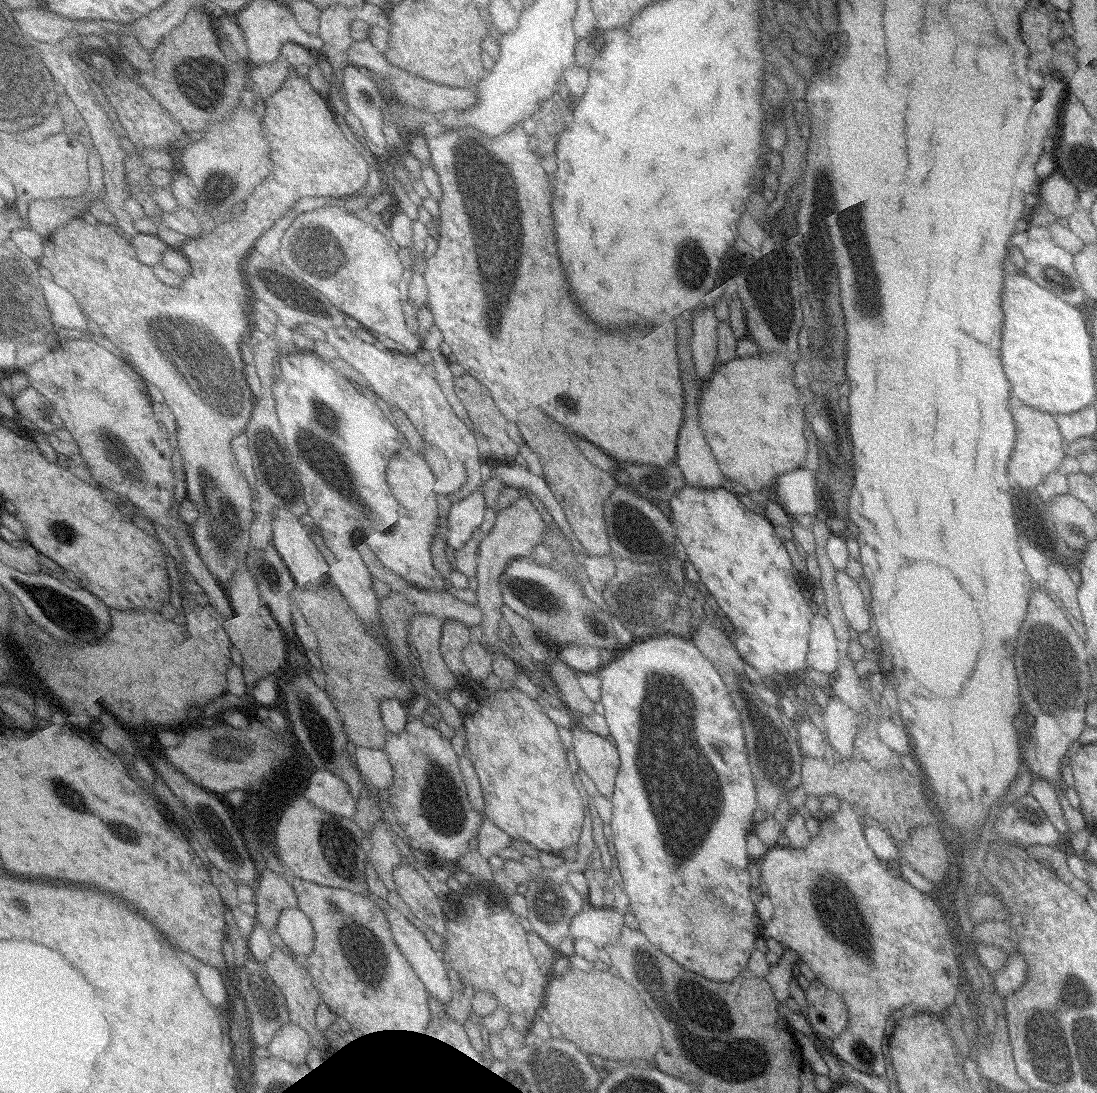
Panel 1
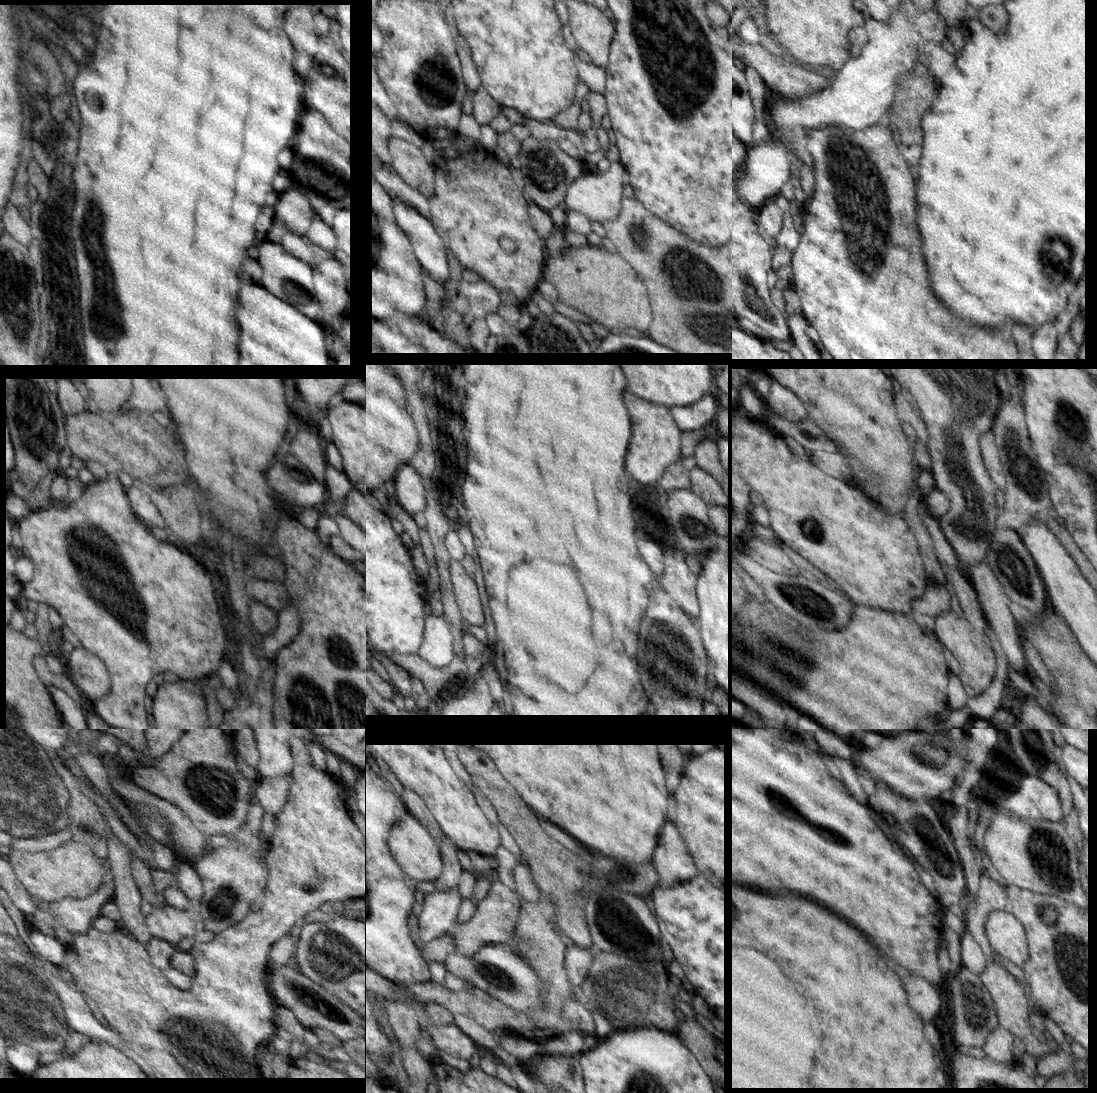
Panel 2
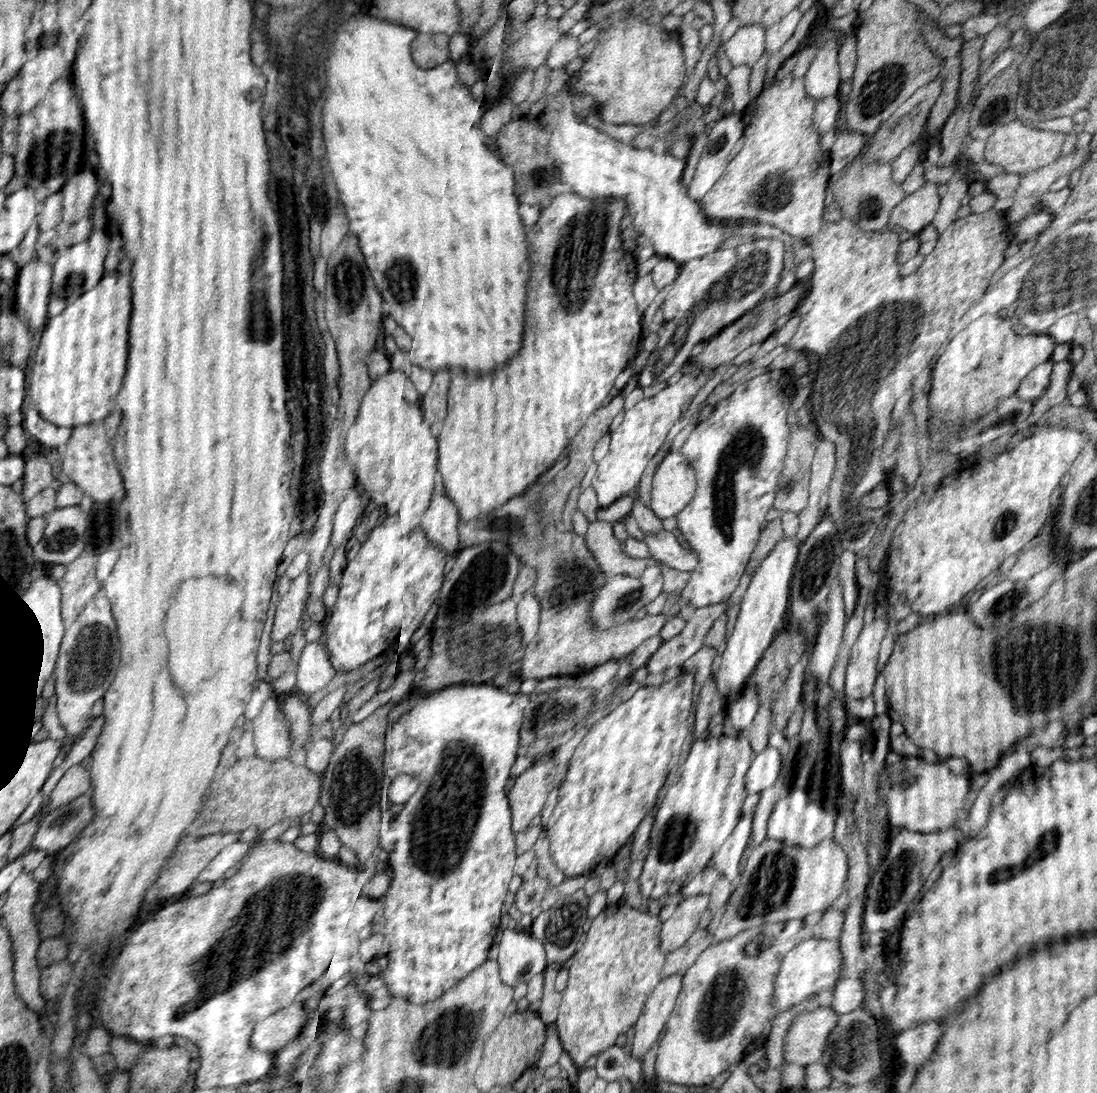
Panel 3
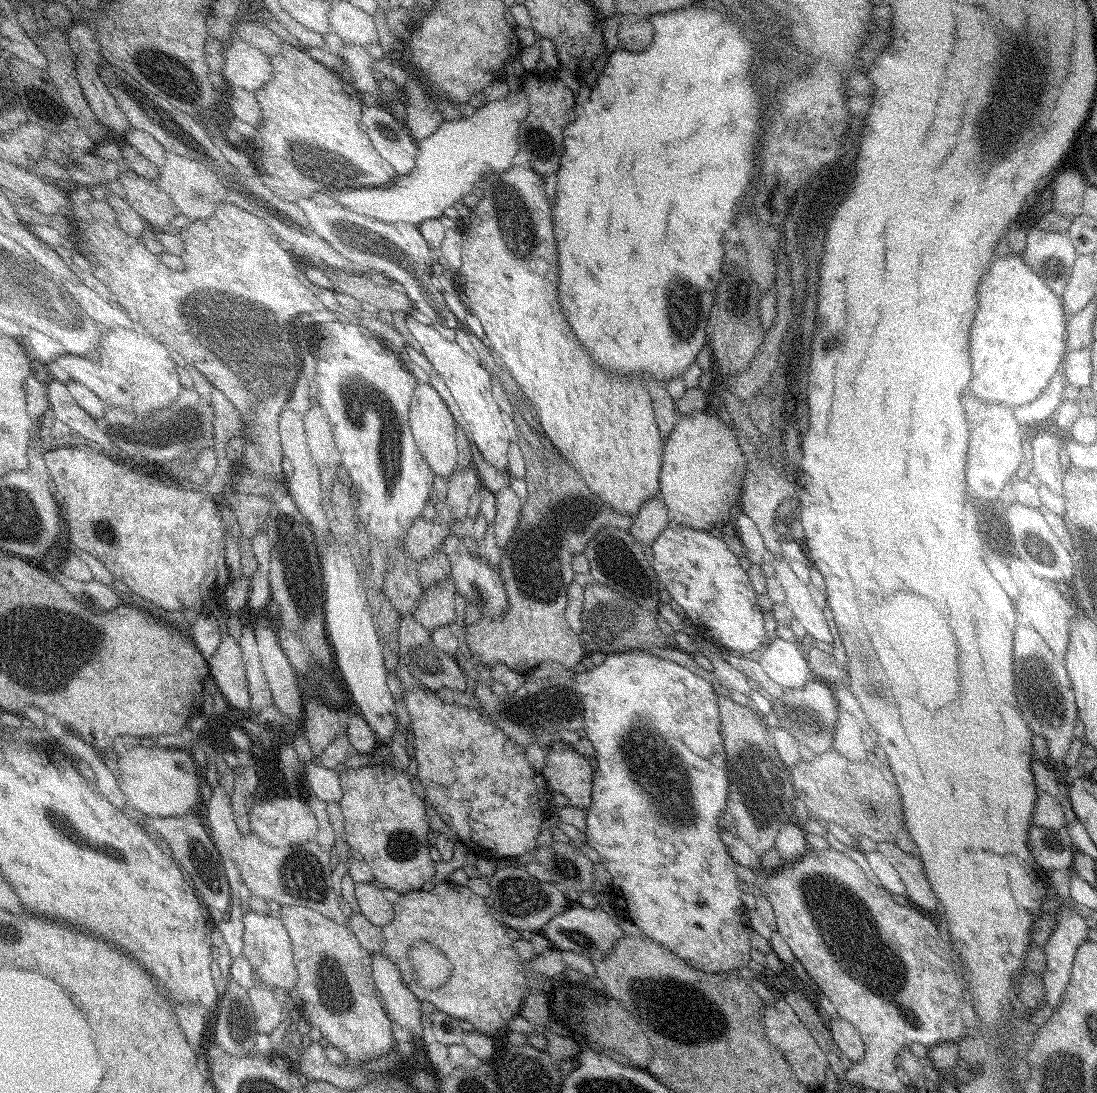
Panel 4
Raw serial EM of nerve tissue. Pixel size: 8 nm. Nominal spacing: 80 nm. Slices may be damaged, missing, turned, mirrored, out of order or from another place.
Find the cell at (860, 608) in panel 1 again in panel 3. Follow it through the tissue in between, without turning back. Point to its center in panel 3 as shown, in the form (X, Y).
(289, 613)

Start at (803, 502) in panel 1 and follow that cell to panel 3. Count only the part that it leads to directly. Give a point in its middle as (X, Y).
(347, 517)

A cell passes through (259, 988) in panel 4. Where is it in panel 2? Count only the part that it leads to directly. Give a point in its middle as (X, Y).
(1014, 1009)

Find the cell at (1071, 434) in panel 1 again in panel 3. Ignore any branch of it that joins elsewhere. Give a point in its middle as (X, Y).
(53, 437)

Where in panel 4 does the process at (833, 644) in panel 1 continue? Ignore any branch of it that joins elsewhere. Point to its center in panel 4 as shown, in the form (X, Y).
(784, 665)

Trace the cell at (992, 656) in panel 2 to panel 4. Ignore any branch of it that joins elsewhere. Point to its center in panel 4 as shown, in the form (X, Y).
(228, 669)

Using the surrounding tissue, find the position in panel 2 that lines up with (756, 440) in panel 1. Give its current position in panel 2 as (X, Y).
(373, 435)

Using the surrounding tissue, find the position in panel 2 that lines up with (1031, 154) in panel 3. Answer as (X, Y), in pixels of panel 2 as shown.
(52, 876)

